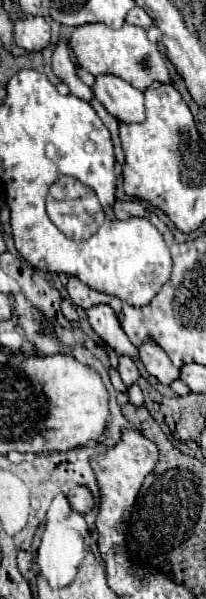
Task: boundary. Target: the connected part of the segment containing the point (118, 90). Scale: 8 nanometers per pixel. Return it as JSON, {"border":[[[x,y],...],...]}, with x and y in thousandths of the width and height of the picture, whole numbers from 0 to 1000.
{"border":[[[471,125],[442,145],[461,165],[578,202],[675,205],[704,195],[694,155],[558,125]]]}

